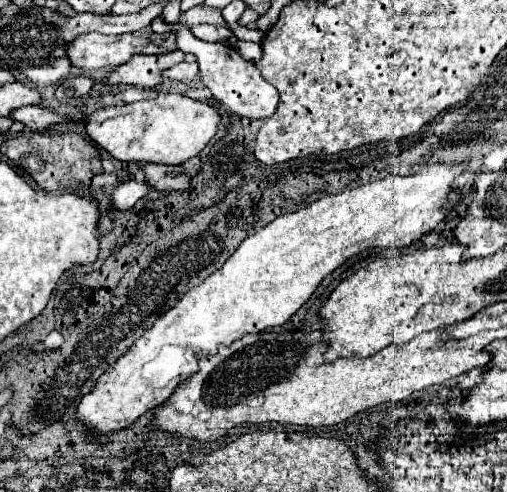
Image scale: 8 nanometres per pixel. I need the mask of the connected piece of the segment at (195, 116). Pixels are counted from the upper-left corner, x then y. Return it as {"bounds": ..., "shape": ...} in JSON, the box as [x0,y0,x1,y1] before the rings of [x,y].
{"bounds":[85,93,219,165],"shape":[[[159,93],[155,99],[99,109],[87,117],[85,127],[89,139],[119,161],[179,165],[195,157],[211,141],[219,119],[219,113],[207,103],[179,93]]]}

